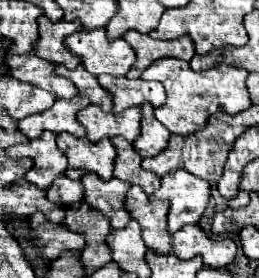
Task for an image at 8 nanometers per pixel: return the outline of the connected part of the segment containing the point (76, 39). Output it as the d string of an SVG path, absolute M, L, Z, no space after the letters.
M104 28L90 30L90 32L76 32L64 40L64 46L80 58L80 64L94 76L110 74L110 76L124 76L136 54L132 54L128 42L122 38L108 42Z

